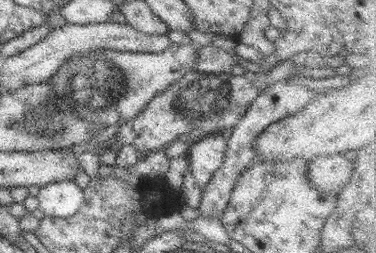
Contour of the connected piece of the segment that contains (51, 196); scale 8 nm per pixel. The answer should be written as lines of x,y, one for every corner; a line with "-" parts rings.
74,180
48,183
37,194
40,206
47,217
68,218
77,213
83,203
83,189

